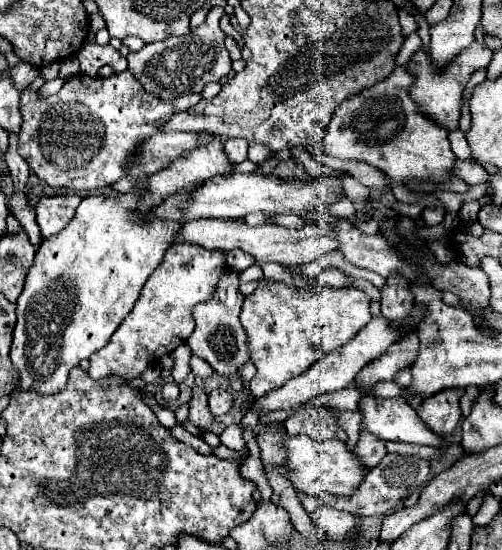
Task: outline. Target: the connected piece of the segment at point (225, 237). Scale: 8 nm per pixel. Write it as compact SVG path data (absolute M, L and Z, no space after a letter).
M192 220L186 222L172 238L172 244L176 242L188 242L192 246L204 246L206 250L244 250L252 254L256 260L264 262L278 262L278 264L306 264L316 258L320 258L326 252L336 250L336 238L326 236L330 232L328 224L308 224L300 230L288 230L276 224L260 224L260 226L248 226L244 220Z

